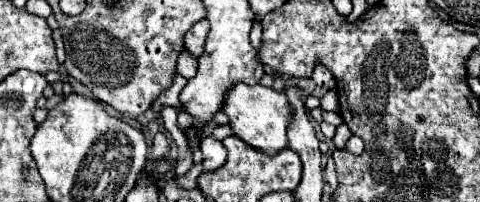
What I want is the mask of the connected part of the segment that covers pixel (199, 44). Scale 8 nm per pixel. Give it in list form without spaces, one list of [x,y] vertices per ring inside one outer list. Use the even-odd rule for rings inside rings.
[[[201,20],[185,34],[185,50],[191,52],[195,58],[199,58],[199,54],[203,54],[203,46],[205,46],[205,40],[207,40],[207,30],[209,30],[209,22]]]

